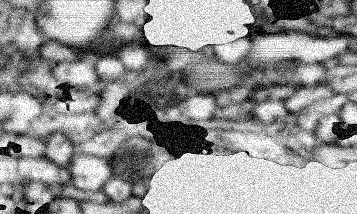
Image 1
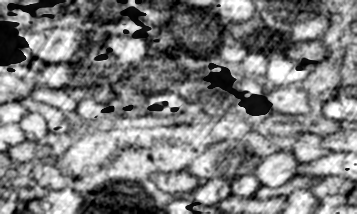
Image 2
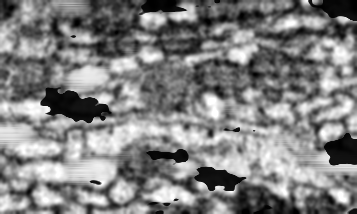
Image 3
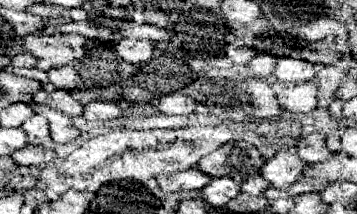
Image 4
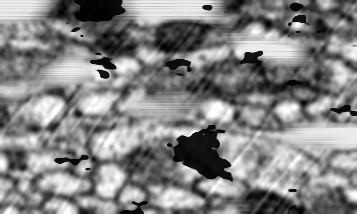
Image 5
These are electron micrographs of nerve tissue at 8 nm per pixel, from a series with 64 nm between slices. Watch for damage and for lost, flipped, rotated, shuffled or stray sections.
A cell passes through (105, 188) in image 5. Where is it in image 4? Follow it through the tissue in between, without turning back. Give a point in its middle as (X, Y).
(286, 167)

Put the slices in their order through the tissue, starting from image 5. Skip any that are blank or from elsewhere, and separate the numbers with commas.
5, 3, 1, 2, 4

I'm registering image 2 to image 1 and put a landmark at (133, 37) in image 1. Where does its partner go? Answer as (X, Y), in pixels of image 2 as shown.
(227, 35)

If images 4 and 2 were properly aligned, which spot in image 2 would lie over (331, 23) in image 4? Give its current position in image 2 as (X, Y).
(332, 21)

